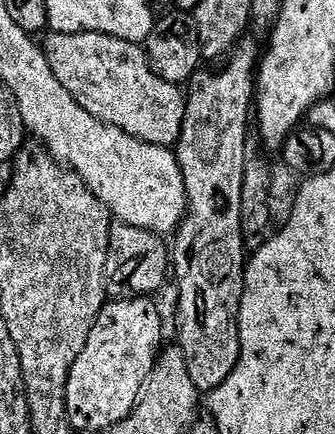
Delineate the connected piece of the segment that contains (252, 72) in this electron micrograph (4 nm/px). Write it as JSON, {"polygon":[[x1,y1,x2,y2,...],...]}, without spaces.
{"polygon":[[250,37,242,38,224,60,225,67,218,71,199,69,187,84,185,121,175,154,181,166,189,209,185,220,175,232,171,243,171,271,177,275,177,291,181,294,181,339,179,346,187,357,187,370,195,381,198,392,219,389,239,365,241,338,239,313,245,292,247,248,241,228,241,202,243,201,243,169,245,152,251,146,251,116,255,111,255,80,259,70,259,47]]}

